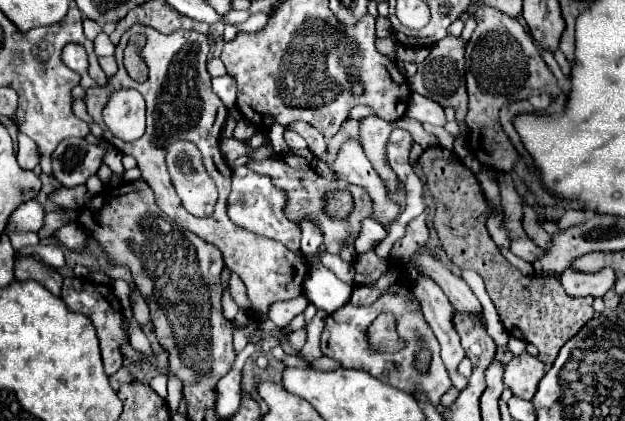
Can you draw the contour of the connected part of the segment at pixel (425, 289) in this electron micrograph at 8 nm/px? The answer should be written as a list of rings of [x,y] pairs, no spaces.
[[[419,276],[411,284],[411,292],[419,300],[423,316],[429,322],[429,326],[433,328],[433,332],[441,344],[441,358],[451,374],[453,386],[457,390],[463,390],[467,386],[467,380],[457,374],[457,366],[465,358],[465,352],[459,342],[459,334],[455,330],[455,324],[453,324],[455,310],[451,308],[451,302],[443,294],[443,290],[435,284],[435,280],[431,280],[427,276]]]

